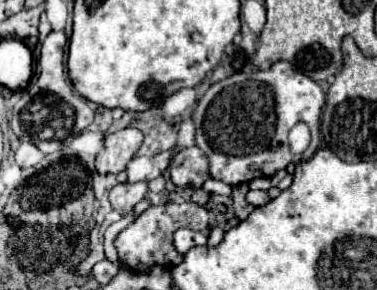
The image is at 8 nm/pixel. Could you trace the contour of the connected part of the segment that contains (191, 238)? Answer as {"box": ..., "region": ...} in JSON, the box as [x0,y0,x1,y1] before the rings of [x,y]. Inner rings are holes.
{"box":[174,229,208,253],"region":[[[178,229],[174,233],[174,247],[178,249],[178,253],[188,253],[192,247],[196,245],[206,245],[208,235],[200,233],[200,231],[192,231],[192,229]]]}

